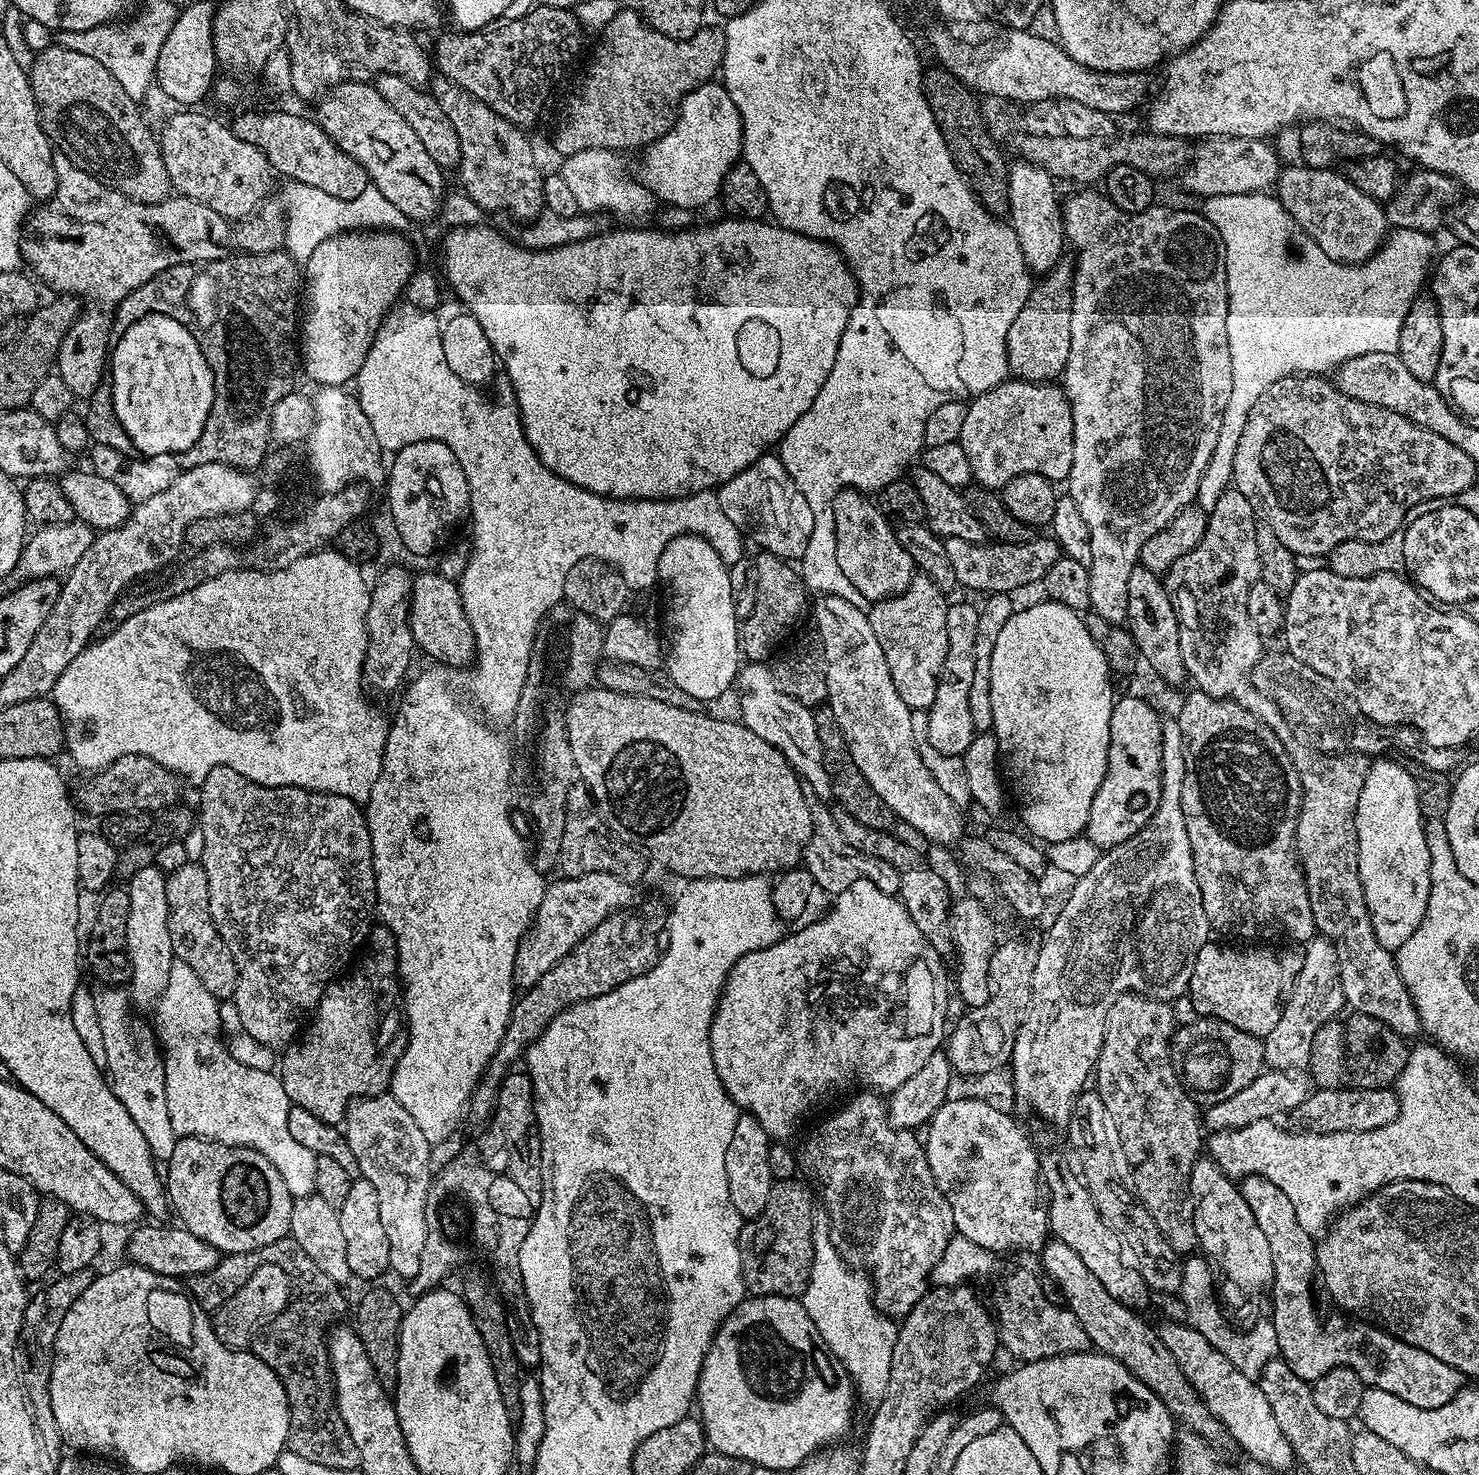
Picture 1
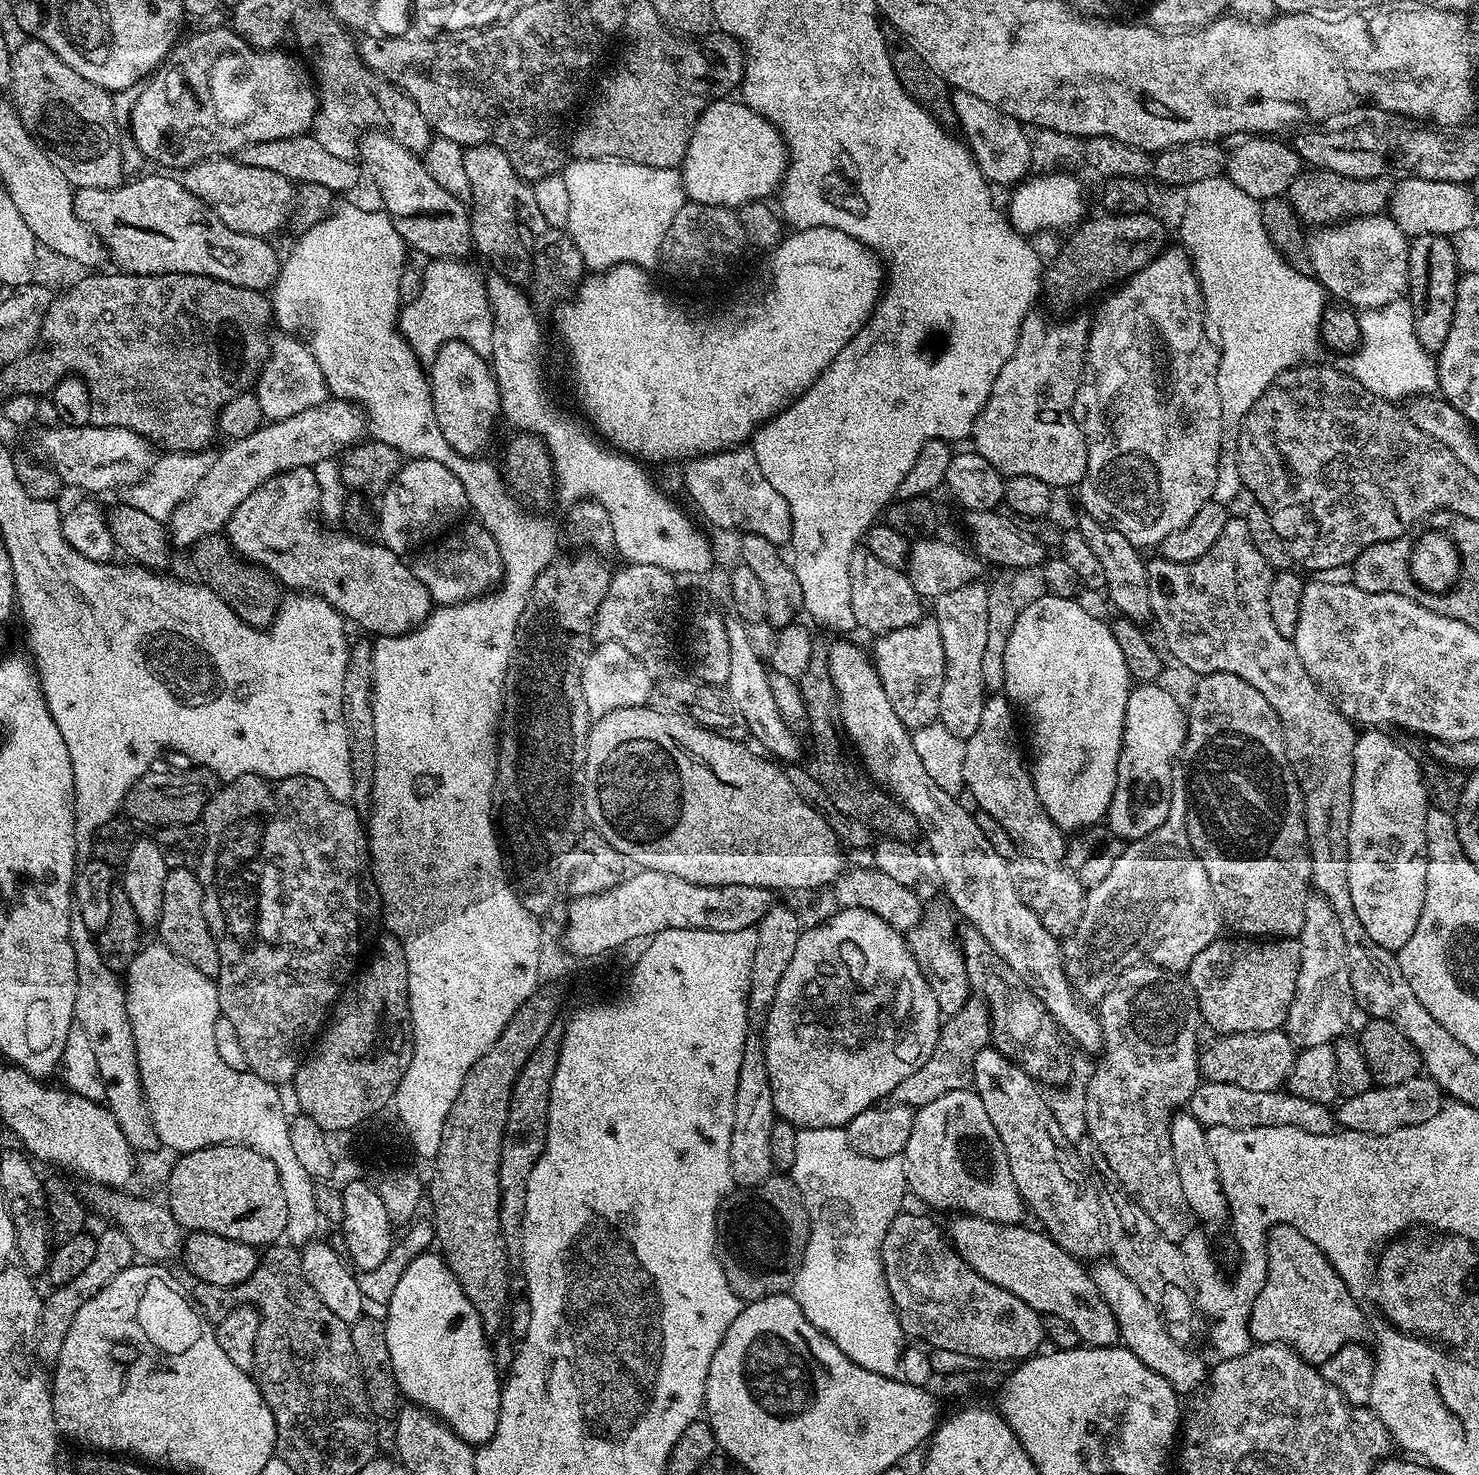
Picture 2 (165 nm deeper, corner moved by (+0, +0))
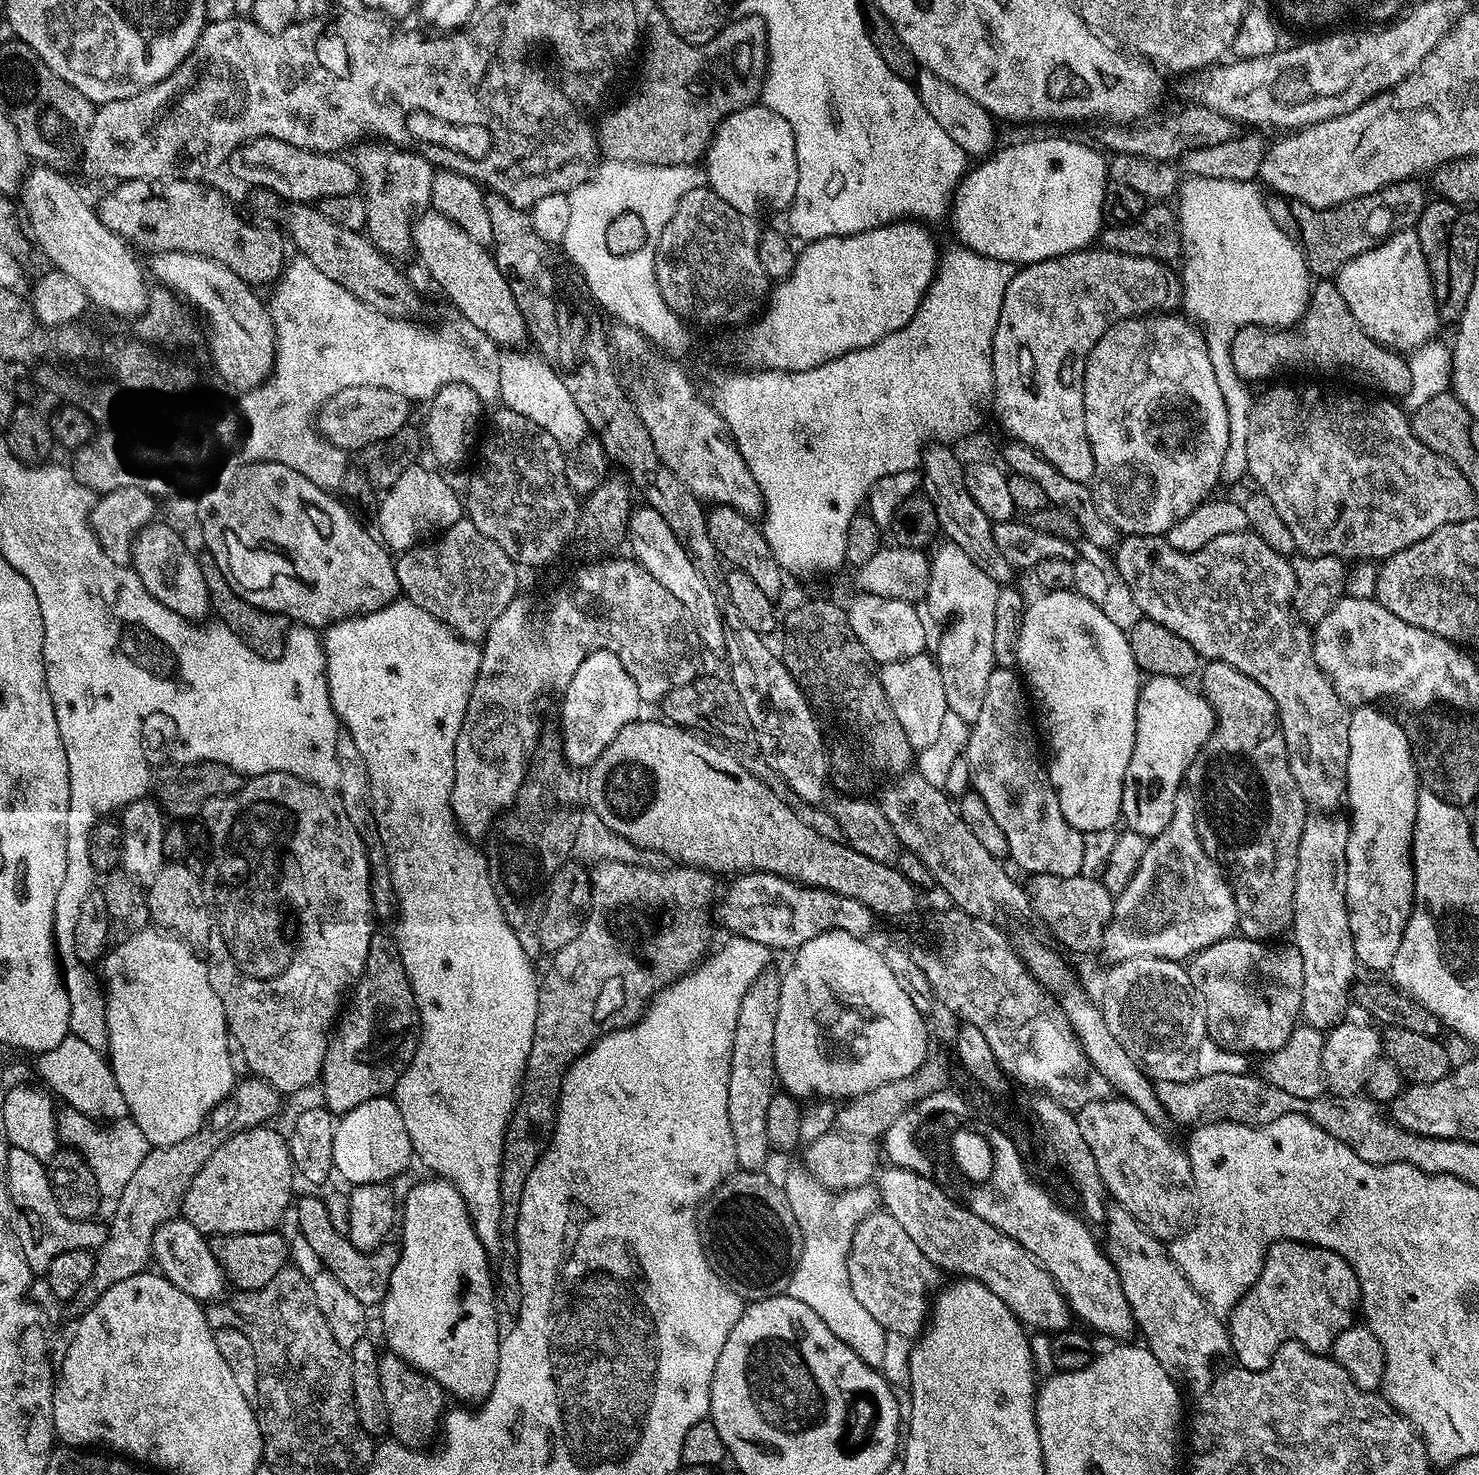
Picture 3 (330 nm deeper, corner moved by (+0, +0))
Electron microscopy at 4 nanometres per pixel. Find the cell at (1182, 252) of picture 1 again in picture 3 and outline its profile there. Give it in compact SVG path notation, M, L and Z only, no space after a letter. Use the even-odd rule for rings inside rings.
M1149 314L1131 320L1119 320L1098 338L1094 350L1090 350L1084 371L1084 417L1086 418L1086 438L1090 438L1090 450L1094 454L1094 474L1090 481L1092 497L1100 515L1116 527L1117 533L1124 536L1164 536L1190 510L1194 510L1213 495L1212 487L1219 485L1222 460L1226 458L1228 442L1227 410L1218 390L1208 353L1205 333L1187 315Z

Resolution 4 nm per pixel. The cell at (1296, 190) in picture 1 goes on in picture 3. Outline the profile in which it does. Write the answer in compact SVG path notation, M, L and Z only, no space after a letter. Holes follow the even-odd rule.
M1415 230L1395 232L1376 247L1350 258L1336 273L1334 283L1364 333L1388 349L1418 349L1442 327L1430 270Z

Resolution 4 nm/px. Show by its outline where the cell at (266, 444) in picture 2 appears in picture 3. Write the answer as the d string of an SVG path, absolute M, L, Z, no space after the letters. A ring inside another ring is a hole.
M350 386L346 390L338 390L334 398L330 398L320 408L318 413L318 431L326 437L331 444L343 448L349 454L359 453L361 450L371 446L374 442L390 438L399 428L409 423L408 408L410 401L400 392L386 390L378 386Z

